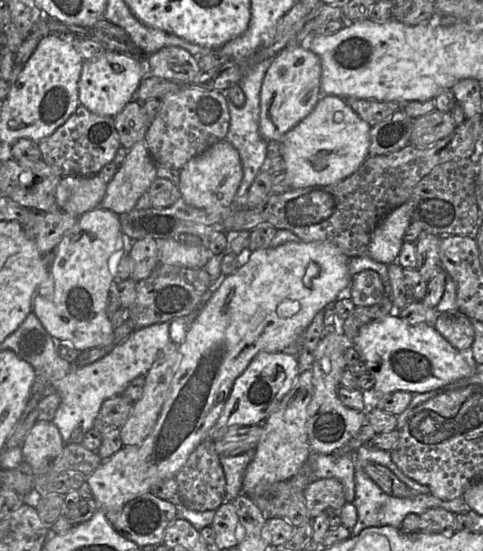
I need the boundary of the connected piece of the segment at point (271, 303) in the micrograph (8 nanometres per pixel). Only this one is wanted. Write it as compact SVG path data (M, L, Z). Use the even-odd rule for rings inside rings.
M287 242L277 247L268 247L257 249L251 253L247 263L239 267L235 273L225 277L221 285L212 294L205 307L193 322L184 341L178 345L178 351L181 353L181 361L176 371L168 396L163 404L161 413L152 431L149 435L137 445L122 446L122 448L108 459L102 460L100 466L92 472L85 480L93 493L93 499L98 503L99 508L104 511L119 510L126 503L150 492L152 485L165 478L175 478L183 465L193 453L195 448L205 439L207 432L216 423L220 417L229 394L233 388L234 382L250 362L259 352L283 352L294 342L297 342L299 336L311 324L315 315L323 310L329 303L337 300L340 292L351 285L351 278L348 271L349 257L336 245L327 242Z

